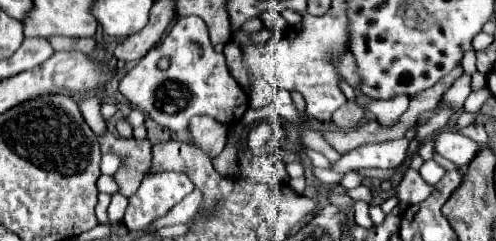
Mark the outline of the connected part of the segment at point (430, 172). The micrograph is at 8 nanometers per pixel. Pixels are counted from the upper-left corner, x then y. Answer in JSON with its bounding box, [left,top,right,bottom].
[419,160,445,186]

